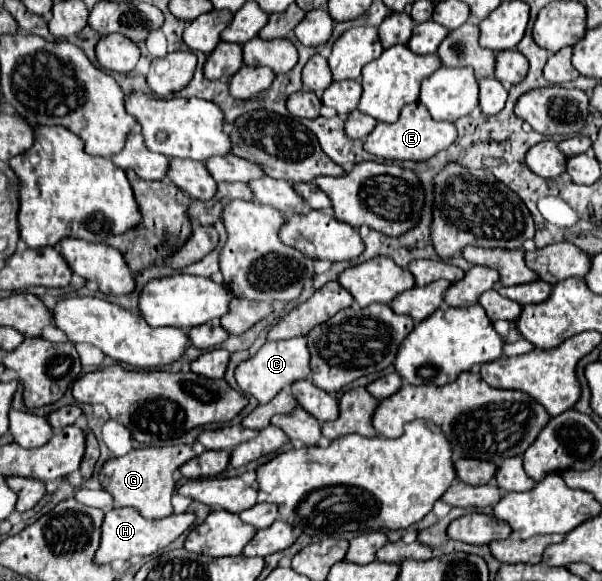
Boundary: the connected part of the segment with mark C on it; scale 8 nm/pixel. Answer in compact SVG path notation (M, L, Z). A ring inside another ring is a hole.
M294 337L286 341L266 341L254 357L238 365L236 381L242 391L254 395L260 403L268 403L282 389L288 389L294 381L306 379L308 373L310 373L310 351L306 345L306 337Z

